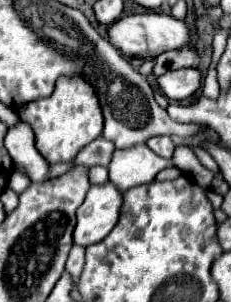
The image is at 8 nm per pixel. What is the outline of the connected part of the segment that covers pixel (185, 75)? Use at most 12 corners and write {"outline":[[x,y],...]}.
{"outline":[[195,67],[167,71],[157,87],[167,99],[181,101],[201,87]]}

